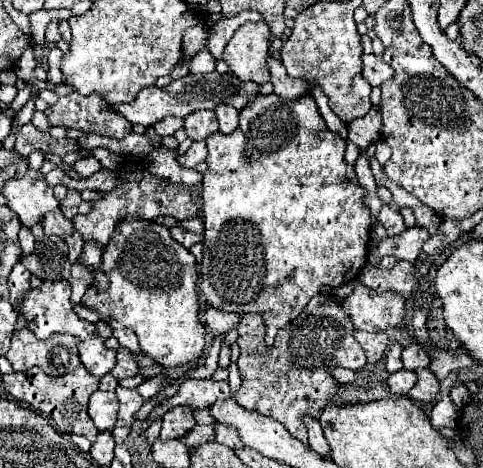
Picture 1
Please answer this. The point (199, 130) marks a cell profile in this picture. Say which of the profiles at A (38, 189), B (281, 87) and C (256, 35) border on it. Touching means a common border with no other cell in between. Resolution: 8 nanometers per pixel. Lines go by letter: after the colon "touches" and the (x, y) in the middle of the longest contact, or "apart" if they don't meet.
A: apart
B: apart
C: apart

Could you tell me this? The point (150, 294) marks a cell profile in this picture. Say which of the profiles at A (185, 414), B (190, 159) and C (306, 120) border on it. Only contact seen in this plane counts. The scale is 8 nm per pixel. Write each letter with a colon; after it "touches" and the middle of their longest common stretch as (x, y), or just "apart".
A: apart
B: apart
C: touches (198, 272)

